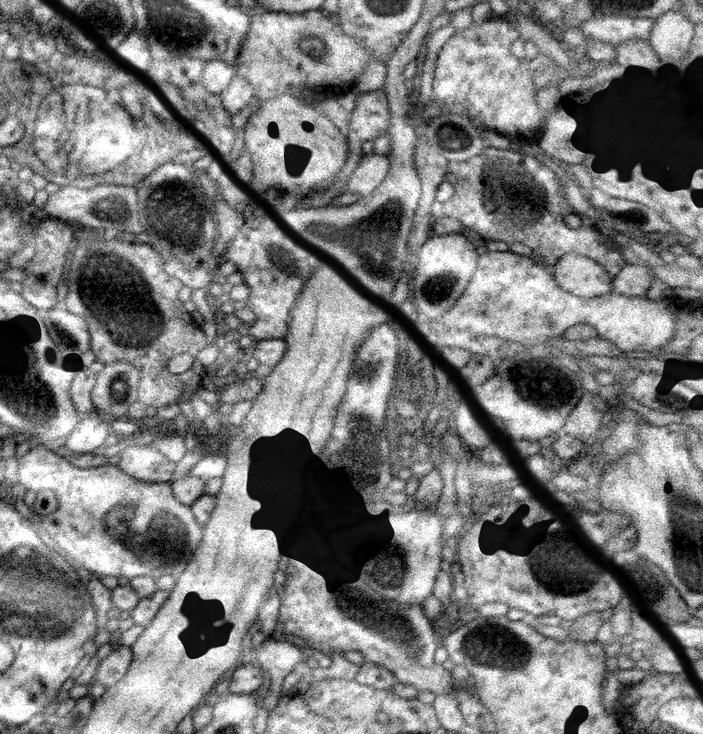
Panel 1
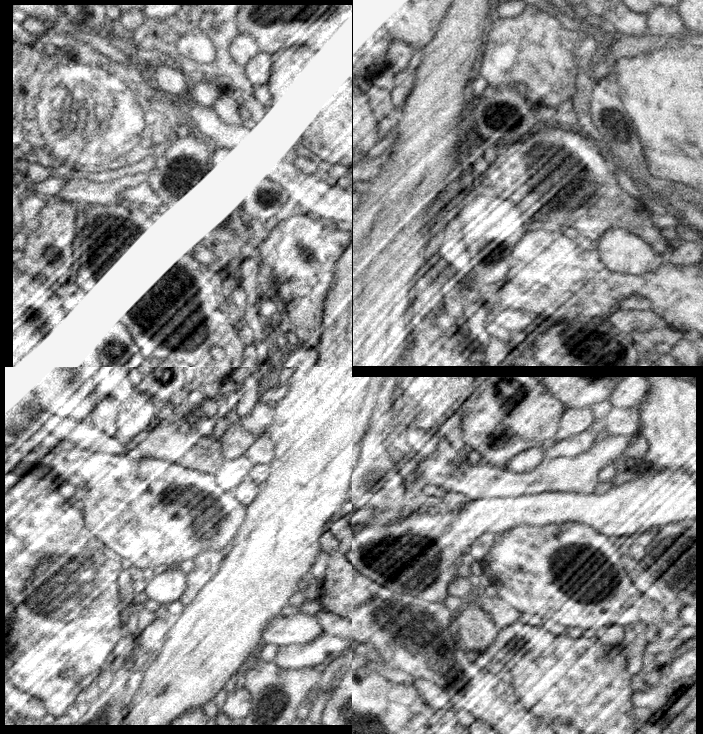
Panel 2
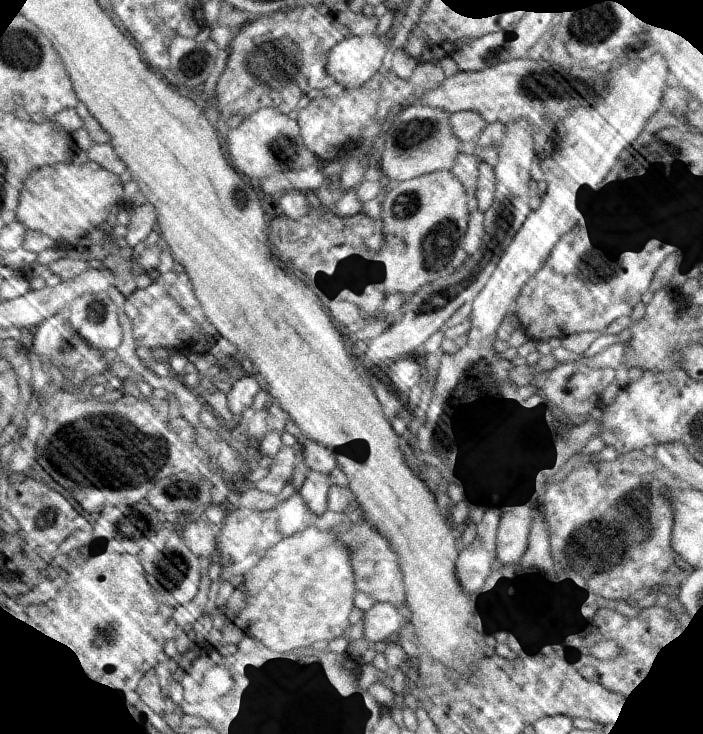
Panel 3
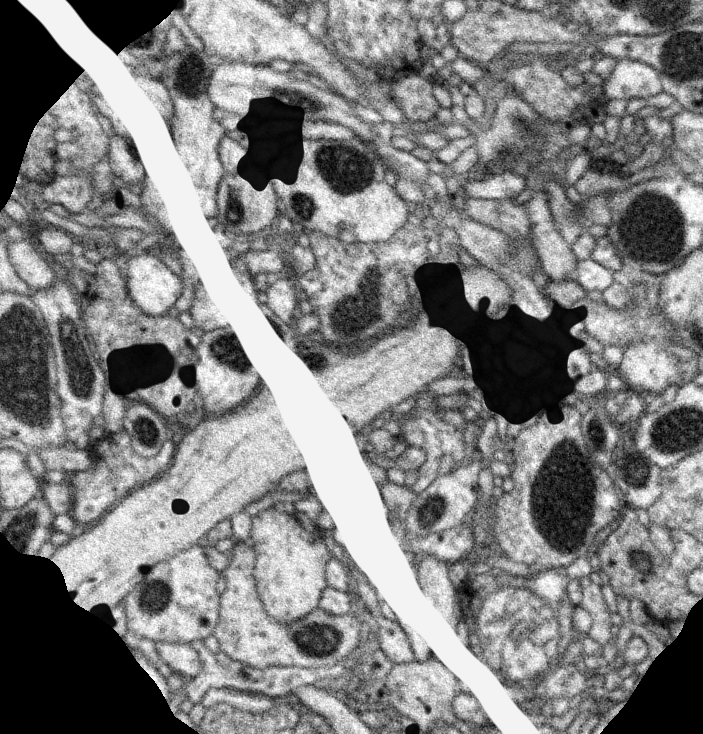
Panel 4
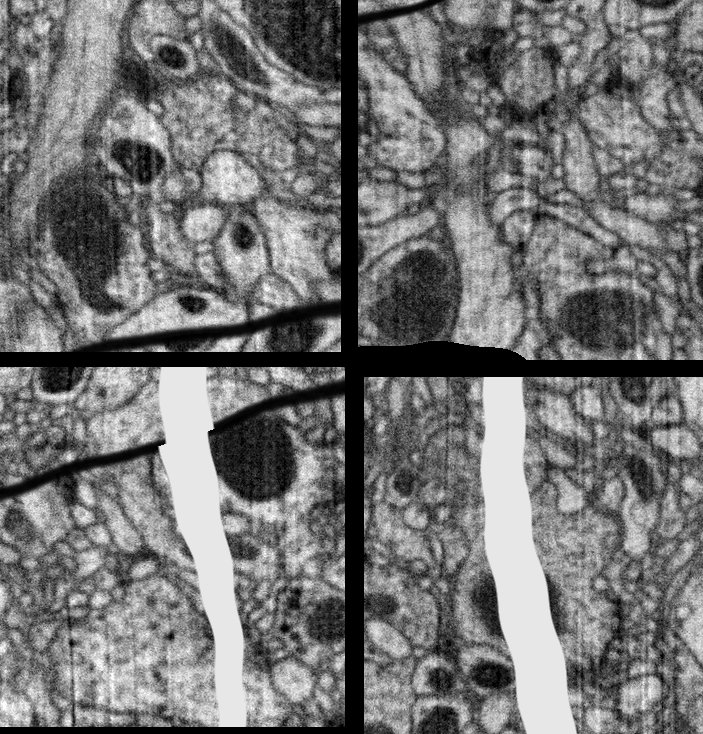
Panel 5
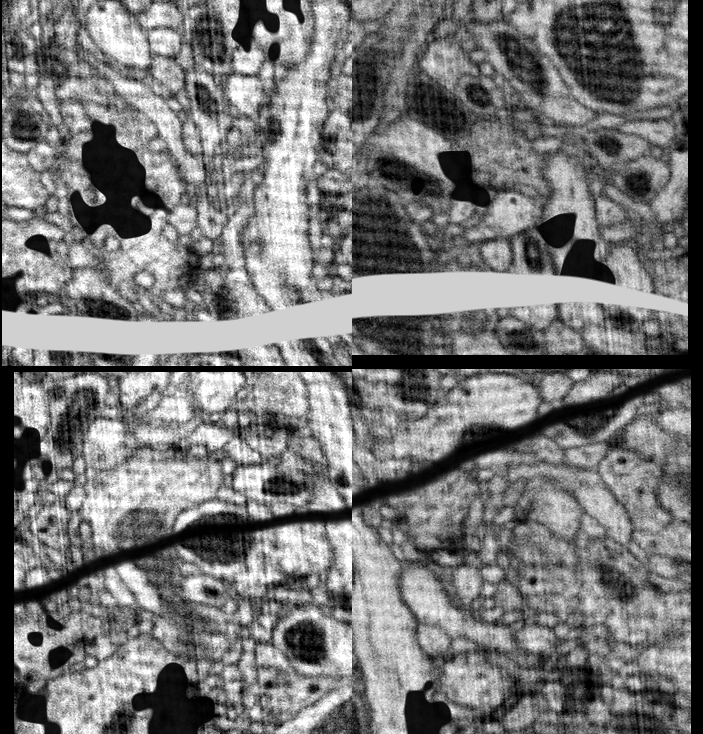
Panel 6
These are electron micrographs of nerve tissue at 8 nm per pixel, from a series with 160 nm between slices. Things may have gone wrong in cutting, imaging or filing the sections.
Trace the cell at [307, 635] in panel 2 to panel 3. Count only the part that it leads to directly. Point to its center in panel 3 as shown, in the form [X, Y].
[474, 568]

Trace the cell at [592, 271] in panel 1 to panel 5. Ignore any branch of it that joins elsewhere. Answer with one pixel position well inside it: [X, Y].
[226, 179]

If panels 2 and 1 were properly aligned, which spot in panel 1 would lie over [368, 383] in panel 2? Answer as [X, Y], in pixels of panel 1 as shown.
[345, 372]

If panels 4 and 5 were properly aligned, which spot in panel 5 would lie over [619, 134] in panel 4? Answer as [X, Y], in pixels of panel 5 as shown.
[337, 519]

